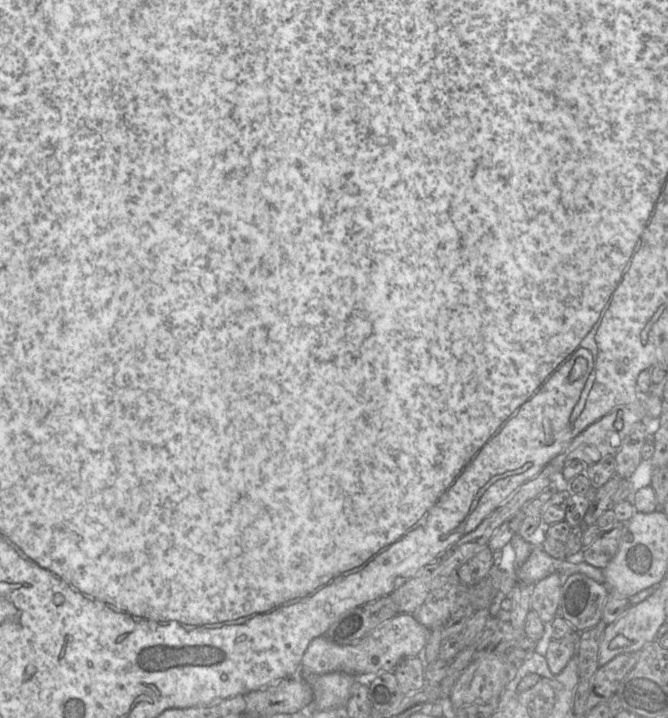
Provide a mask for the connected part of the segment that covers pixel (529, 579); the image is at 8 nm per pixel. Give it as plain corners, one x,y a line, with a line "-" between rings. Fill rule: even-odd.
533,547
527,560
517,568
518,583
535,585
540,580
554,573
561,575
584,574
600,584
605,584
603,569
596,568
587,562
570,563
566,559
549,556
542,547

